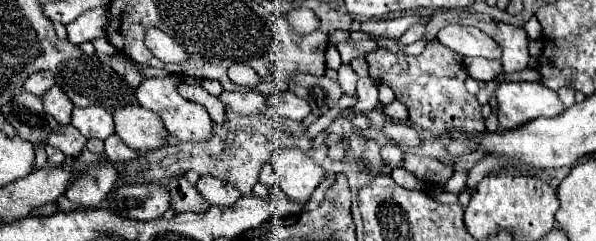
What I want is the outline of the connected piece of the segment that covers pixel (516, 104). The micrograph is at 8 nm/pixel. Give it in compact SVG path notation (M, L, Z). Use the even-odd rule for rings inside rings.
M501 82L495 94L501 130L515 130L541 116L555 118L565 110L557 92L539 82Z

